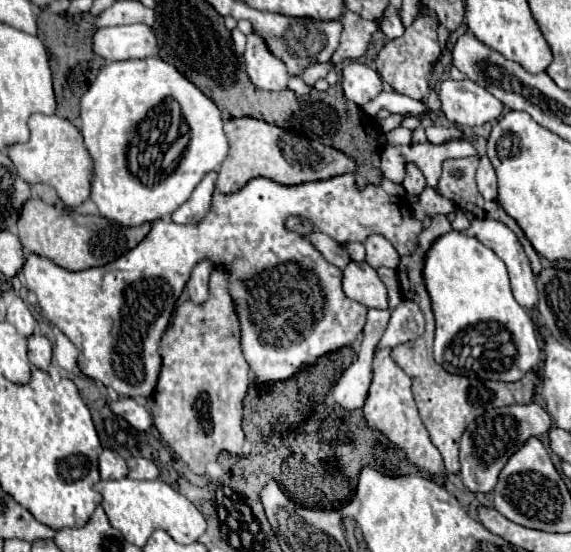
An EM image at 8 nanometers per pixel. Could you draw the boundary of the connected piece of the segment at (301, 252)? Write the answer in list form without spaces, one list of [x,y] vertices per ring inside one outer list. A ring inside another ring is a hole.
[[[343,173],[323,181],[309,181],[299,185],[281,185],[267,177],[251,179],[243,189],[235,193],[219,193],[212,197],[209,213],[199,223],[177,225],[171,219],[157,219],[151,225],[149,235],[133,247],[127,255],[103,267],[91,267],[83,271],[67,271],[55,265],[51,259],[29,253],[21,275],[27,289],[37,295],[45,317],[57,325],[79,351],[79,369],[101,381],[105,387],[113,387],[125,397],[147,397],[153,393],[159,379],[159,339],[169,323],[171,309],[179,299],[191,269],[201,259],[211,259],[217,265],[229,269],[229,291],[233,295],[237,315],[241,319],[241,347],[251,367],[251,379],[257,387],[271,381],[293,377],[301,367],[315,363],[317,357],[351,345],[363,331],[367,307],[345,297],[341,289],[341,269],[327,263],[323,255],[301,235],[293,235],[285,229],[289,215],[303,215],[311,219],[323,233],[337,239],[339,243],[365,241],[369,235],[379,233],[391,239],[399,255],[409,255],[415,249],[415,237],[423,229],[423,223],[413,217],[411,209],[379,185],[367,185],[363,191],[355,187],[355,173]],[[403,215],[409,215],[409,223],[403,223]]]

